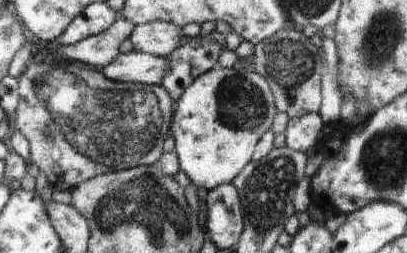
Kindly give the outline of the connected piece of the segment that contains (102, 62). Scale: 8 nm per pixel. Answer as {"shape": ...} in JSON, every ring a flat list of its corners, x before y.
{"shape":[[122,16,108,31,89,37,73,46,59,45,56,53,67,61,104,69,122,55,120,45,126,39,131,39,136,27,138,25,133,21]]}

